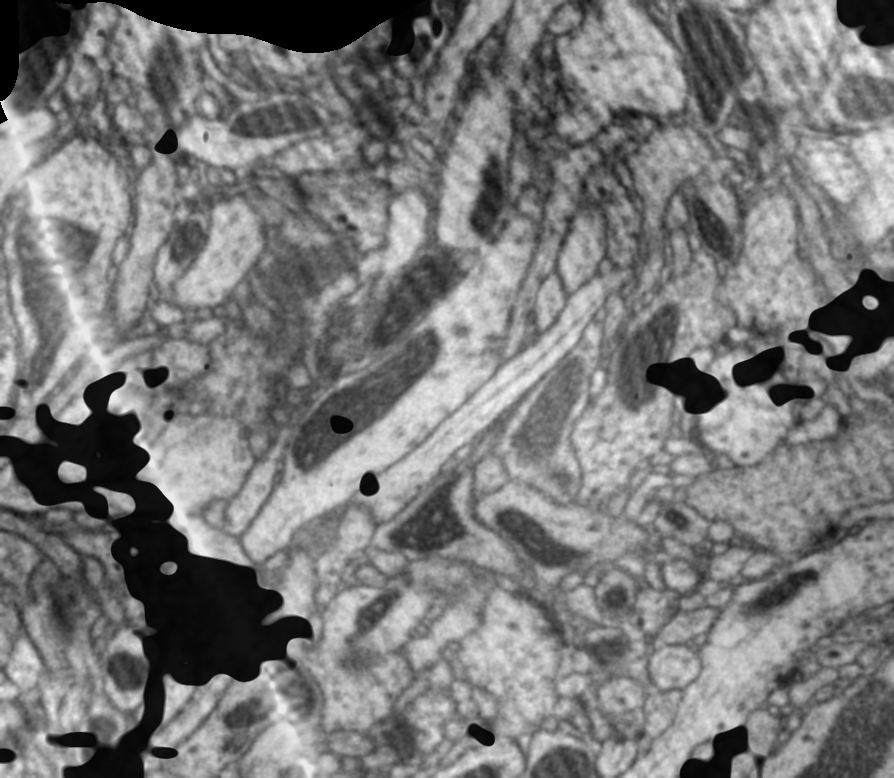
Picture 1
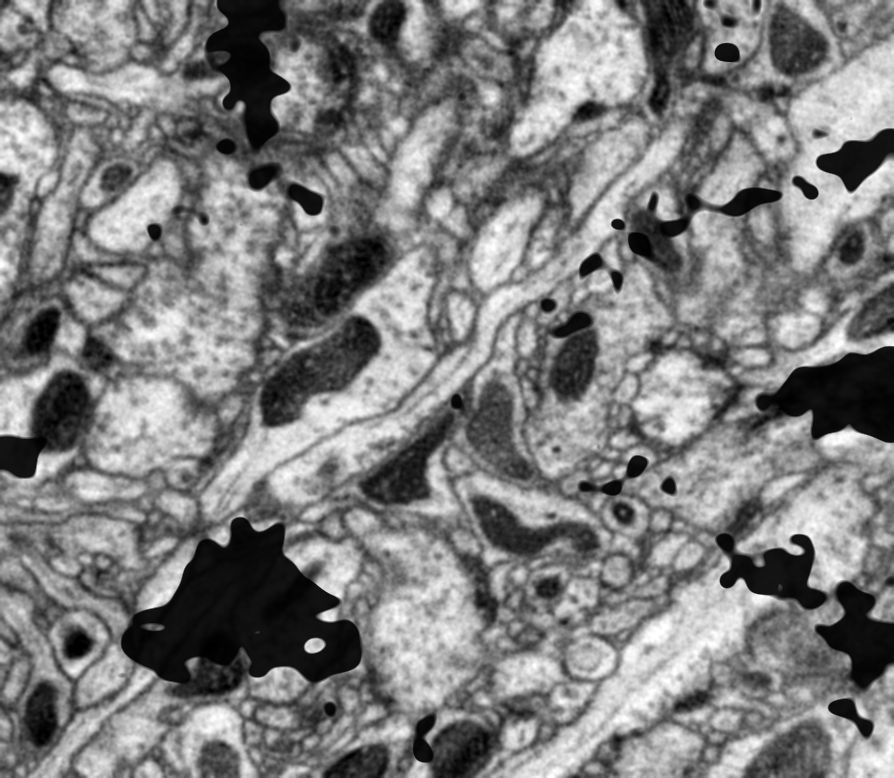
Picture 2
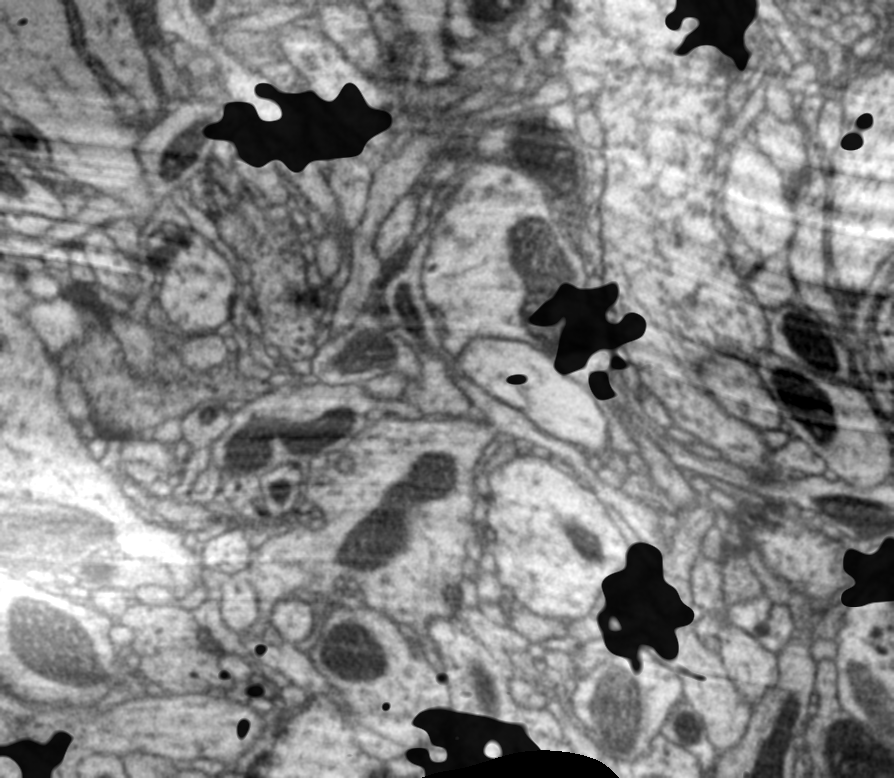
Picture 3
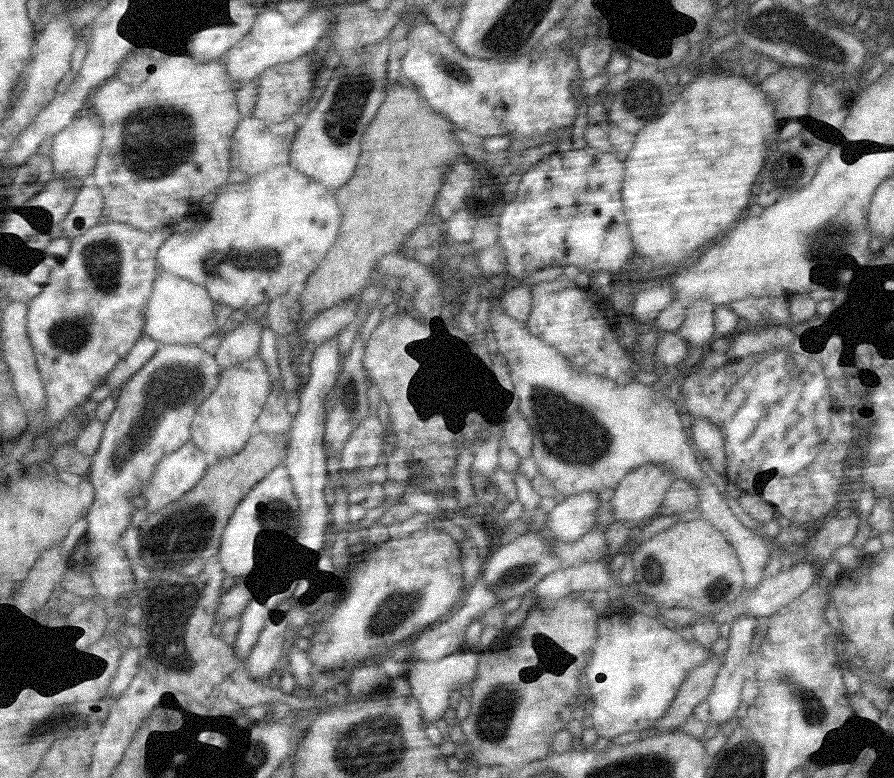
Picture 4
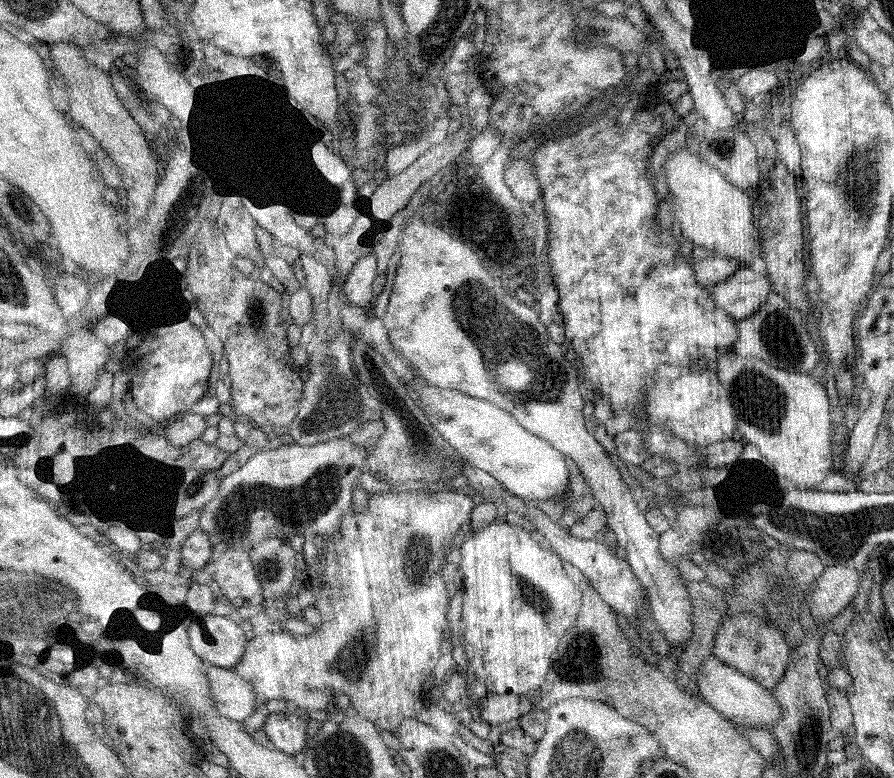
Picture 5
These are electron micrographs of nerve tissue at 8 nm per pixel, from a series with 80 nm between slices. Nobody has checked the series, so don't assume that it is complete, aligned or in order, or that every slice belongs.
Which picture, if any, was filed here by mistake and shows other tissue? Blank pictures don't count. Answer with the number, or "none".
4

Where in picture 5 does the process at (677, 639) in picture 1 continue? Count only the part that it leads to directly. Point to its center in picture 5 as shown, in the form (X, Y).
(170, 585)

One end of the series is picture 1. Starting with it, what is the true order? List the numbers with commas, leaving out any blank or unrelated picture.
1, 2, 5, 3

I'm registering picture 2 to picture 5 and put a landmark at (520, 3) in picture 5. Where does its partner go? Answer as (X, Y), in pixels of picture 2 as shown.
(316, 26)

